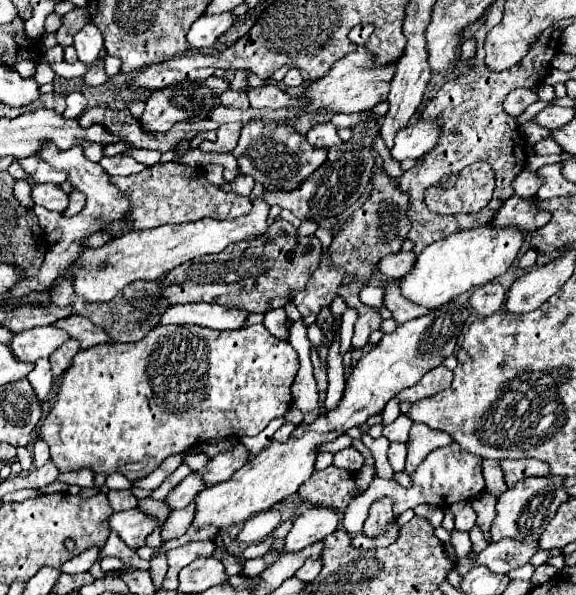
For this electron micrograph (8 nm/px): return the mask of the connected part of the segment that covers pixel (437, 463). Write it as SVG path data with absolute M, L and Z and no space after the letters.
M451 443L447 447L439 447L435 451L431 451L421 463L419 467L411 473L411 479L413 479L413 485L409 489L403 489L401 485L397 485L395 481L389 481L389 479L379 479L375 477L373 483L369 485L369 489L353 499L351 505L347 505L345 513L343 513L343 527L345 531L355 537L359 533L363 533L363 523L367 519L367 509L373 501L381 499L383 495L393 499L395 503L395 515L399 517L401 513L405 513L407 509L415 509L417 505L421 503L427 503L427 505L441 505L441 507L449 507L457 501L467 501L467 499L475 499L483 489L485 489L485 479L483 479L483 473L481 473L481 457L475 457L473 453L467 453L465 449L461 449L459 445Z

